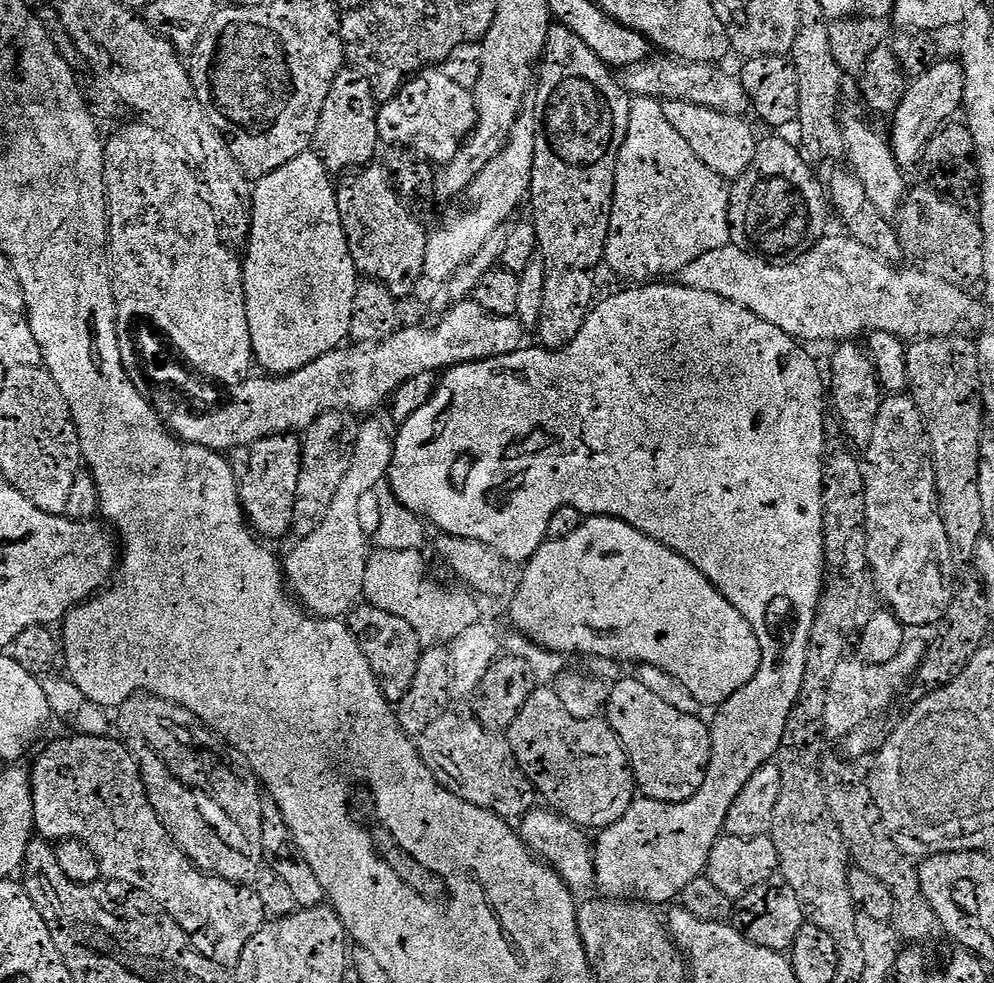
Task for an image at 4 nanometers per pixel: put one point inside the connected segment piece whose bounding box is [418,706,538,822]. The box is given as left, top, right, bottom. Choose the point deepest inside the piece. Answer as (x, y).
(476, 764)

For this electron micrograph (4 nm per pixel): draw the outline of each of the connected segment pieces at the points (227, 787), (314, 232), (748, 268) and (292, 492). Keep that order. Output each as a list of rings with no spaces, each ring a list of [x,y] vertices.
[[[137,694],[128,696],[126,702],[122,702],[119,708],[114,712],[114,732],[121,744],[128,749],[128,753],[136,759],[136,765],[140,771],[140,777],[144,783],[144,792],[148,796],[150,806],[156,811],[156,816],[162,822],[162,826],[172,835],[172,841],[188,855],[188,859],[196,865],[202,872],[208,873],[210,876],[217,876],[223,880],[228,880],[231,884],[251,885],[256,877],[262,871],[264,855],[262,854],[262,799],[261,789],[258,787],[255,779],[243,780],[238,773],[232,772],[232,768],[215,752],[212,748],[207,748],[202,741],[196,740],[196,728],[198,729],[198,721],[191,712],[186,709],[173,706],[169,700],[163,700],[160,696],[150,696],[147,694]]]
[[[309,150],[303,152],[298,158],[286,162],[278,170],[270,174],[259,177],[255,181],[254,187],[250,192],[250,203],[252,205],[252,225],[249,228],[248,242],[243,249],[244,264],[242,260],[242,283],[244,285],[244,319],[246,321],[246,330],[250,334],[252,343],[252,355],[255,363],[265,368],[265,373],[273,377],[286,376],[290,372],[296,372],[299,368],[305,368],[310,362],[314,362],[322,354],[332,352],[335,348],[341,347],[349,339],[349,320],[352,313],[352,303],[356,293],[358,283],[358,273],[351,254],[348,253],[348,243],[344,237],[344,231],[340,225],[340,215],[336,209],[336,193],[334,191],[333,181],[330,179],[330,173],[324,167],[319,156],[315,151]]]
[[[825,234],[809,252],[801,252],[799,256],[787,262],[769,262],[758,258],[756,253],[747,252],[729,242],[726,247],[709,250],[702,258],[694,258],[690,266],[686,266],[678,274],[678,282],[690,290],[706,290],[706,294],[718,294],[718,298],[726,298],[778,326],[795,340],[832,340],[831,342],[848,342],[859,332],[871,334],[885,332],[899,336],[905,342],[917,338],[933,336],[955,336],[960,328],[972,316],[972,300],[959,284],[942,282],[942,278],[934,278],[934,274],[919,272],[911,266],[897,266],[887,262],[874,250],[862,246],[852,236]]]
[[[277,434],[263,436],[261,440],[249,444],[246,449],[248,469],[241,471],[238,476],[240,505],[244,508],[253,533],[265,541],[280,540],[292,532],[294,498],[298,494],[301,443],[299,435]]]

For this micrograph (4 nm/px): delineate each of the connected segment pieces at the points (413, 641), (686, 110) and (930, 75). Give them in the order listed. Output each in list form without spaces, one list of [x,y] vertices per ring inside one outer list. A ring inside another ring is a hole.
[[[365,602],[352,609],[346,623],[348,629],[355,634],[362,654],[366,654],[366,662],[370,662],[370,670],[374,670],[376,680],[380,683],[380,692],[390,702],[399,702],[409,690],[415,671],[418,669],[422,653],[418,634],[402,618],[376,609]]]
[[[665,100],[663,106],[666,122],[670,122],[670,126],[674,126],[674,130],[678,130],[686,142],[690,142],[690,150],[694,150],[694,154],[698,154],[698,158],[706,162],[710,170],[723,176],[725,181],[736,181],[750,166],[756,153],[758,136],[752,133],[747,119],[681,100]]]
[[[955,59],[943,60],[909,83],[898,110],[890,117],[892,153],[905,170],[911,169],[911,164],[919,165],[923,161],[924,151],[932,135],[949,123],[955,117],[952,116],[955,112],[961,111],[964,102],[964,72]]]

